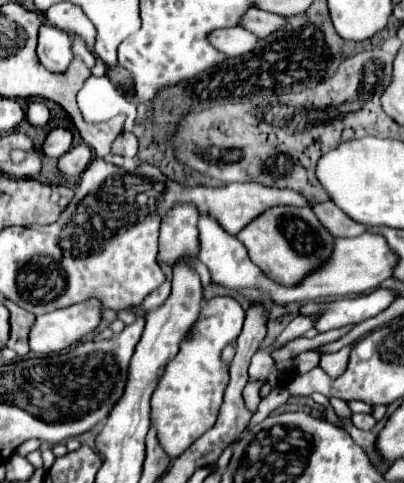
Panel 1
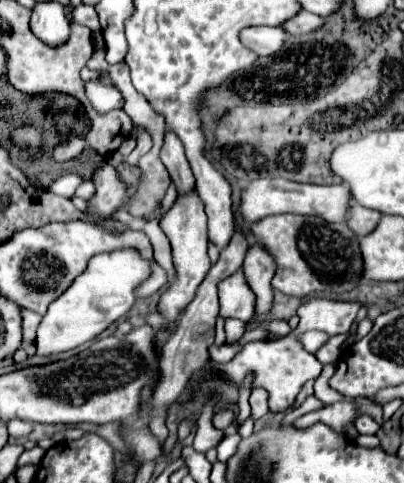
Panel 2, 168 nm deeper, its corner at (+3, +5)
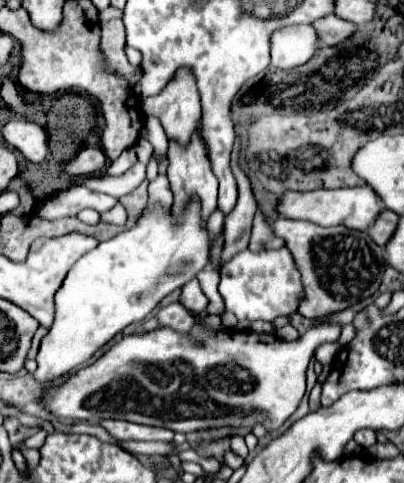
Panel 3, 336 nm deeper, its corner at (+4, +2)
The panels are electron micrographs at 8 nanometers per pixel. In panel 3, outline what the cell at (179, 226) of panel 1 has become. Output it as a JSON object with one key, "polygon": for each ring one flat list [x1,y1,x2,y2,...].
{"polygon":[[177,69,175,81,165,85,157,97,145,99,143,113,159,117,169,139,177,139,181,143,189,141,197,117,201,117,197,83,189,69]]}

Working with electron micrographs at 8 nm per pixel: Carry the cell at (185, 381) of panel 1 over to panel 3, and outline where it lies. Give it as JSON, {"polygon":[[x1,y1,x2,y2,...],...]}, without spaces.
{"polygon":[[285,247,261,249,259,253,245,249,231,261,223,263,219,275,219,295,223,297,225,309,235,313,239,321,273,321,279,315,291,315,305,297,301,273,293,261,293,255]]}

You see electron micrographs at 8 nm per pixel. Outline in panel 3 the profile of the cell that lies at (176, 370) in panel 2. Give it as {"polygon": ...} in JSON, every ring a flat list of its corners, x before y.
{"polygon":[[237,137,233,145,233,173,239,185,239,199,237,199,235,209,225,217,225,247,221,253,221,265,229,261,235,253,247,249,249,235,251,235,251,223,253,223,253,215,257,209,251,181,241,169,239,151,241,151,241,139]]}

